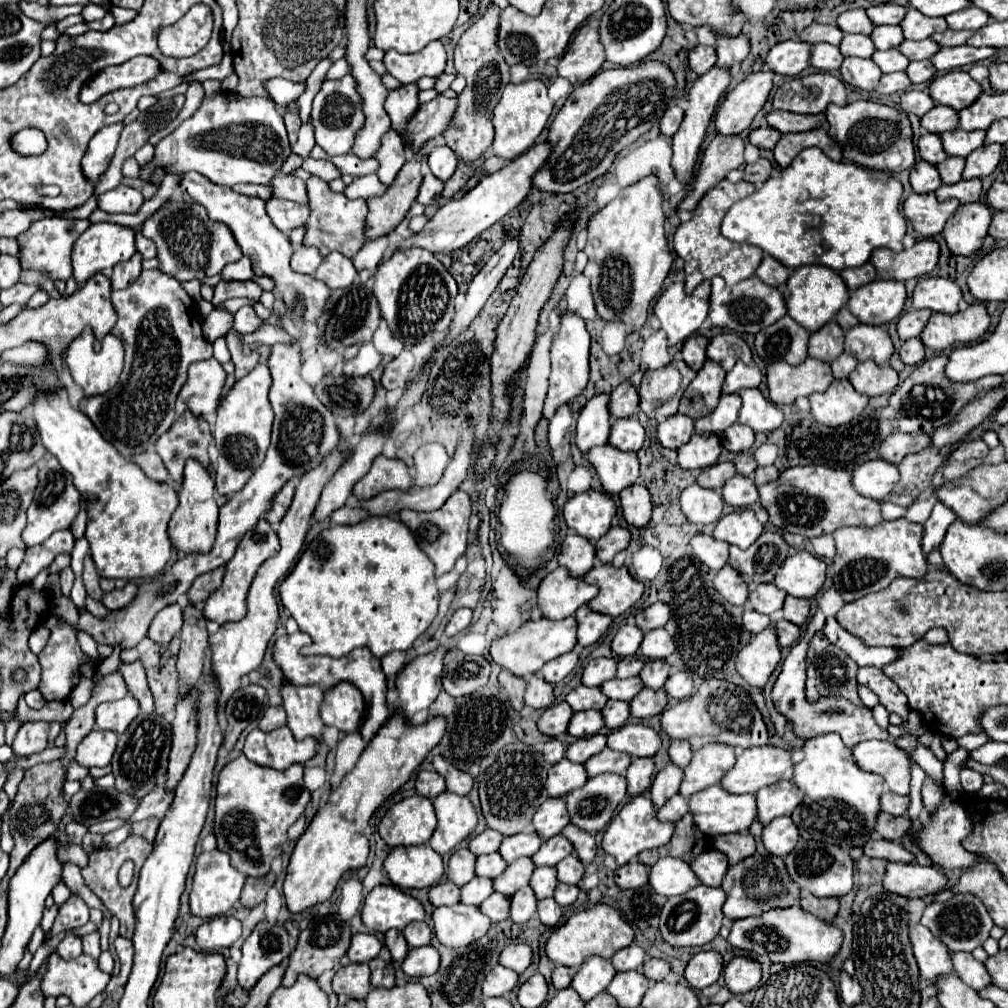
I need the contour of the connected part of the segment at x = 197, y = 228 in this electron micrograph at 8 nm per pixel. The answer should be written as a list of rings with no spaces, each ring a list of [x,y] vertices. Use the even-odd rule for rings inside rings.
[[[168,201],[166,207],[158,209],[148,221],[142,223],[142,235],[146,239],[152,239],[156,243],[160,261],[158,271],[178,279],[178,281],[190,281],[204,277],[212,277],[220,273],[228,263],[234,263],[242,257],[242,251],[238,249],[238,243],[234,241],[234,235],[230,229],[222,223],[214,223],[208,219],[206,209],[198,203],[178,203]]]

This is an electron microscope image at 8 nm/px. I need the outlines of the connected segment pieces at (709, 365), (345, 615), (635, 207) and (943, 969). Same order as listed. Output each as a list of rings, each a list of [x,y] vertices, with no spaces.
[[[708,359],[702,365],[702,369],[696,373],[696,377],[690,381],[690,385],[686,387],[678,411],[692,419],[700,419],[710,411],[714,411],[722,395],[724,375],[726,371],[716,361]]]
[[[366,517],[364,521],[356,523],[356,525],[332,525],[330,529],[324,529],[318,539],[314,539],[310,543],[310,547],[302,553],[302,557],[298,559],[296,567],[290,571],[290,575],[282,581],[280,585],[280,599],[284,603],[284,607],[290,611],[290,615],[296,619],[300,631],[308,633],[312,637],[312,645],[304,649],[304,653],[310,655],[332,655],[332,657],[342,657],[348,655],[352,649],[356,647],[368,647],[376,657],[384,657],[390,651],[406,651],[416,637],[420,637],[428,625],[434,621],[436,611],[438,611],[438,589],[434,583],[434,563],[430,561],[430,557],[426,553],[422,553],[422,549],[418,547],[412,531],[400,521],[400,519],[392,519],[392,517]]]
[[[654,175],[640,179],[638,183],[624,187],[622,193],[610,201],[606,207],[602,207],[596,215],[588,221],[588,239],[584,253],[588,257],[584,275],[590,279],[592,297],[596,303],[596,313],[604,321],[620,321],[626,325],[626,333],[640,331],[648,317],[648,305],[650,301],[660,293],[662,283],[672,267],[672,255],[666,241],[664,231],[664,211],[662,211],[662,191],[658,189],[658,179]]]
[[[910,923],[908,935],[916,963],[920,967],[920,975],[928,983],[934,983],[938,975],[954,973],[954,969],[950,969],[950,949],[946,949],[946,945],[938,941],[930,933],[930,929],[926,929],[920,923]]]

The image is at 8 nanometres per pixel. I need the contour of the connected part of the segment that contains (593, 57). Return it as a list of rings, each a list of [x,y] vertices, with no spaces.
[[[594,23],[584,25],[570,43],[566,55],[560,59],[558,75],[568,79],[572,85],[580,85],[600,71],[604,59],[606,55],[598,41],[598,29]]]

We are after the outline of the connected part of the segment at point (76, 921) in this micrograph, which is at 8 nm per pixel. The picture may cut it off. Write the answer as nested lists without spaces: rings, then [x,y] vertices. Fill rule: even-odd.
[[[70,895],[66,903],[62,903],[58,907],[58,915],[56,915],[56,923],[52,929],[52,935],[56,935],[58,931],[68,931],[68,929],[78,929],[82,925],[88,923],[88,905],[76,897]]]

